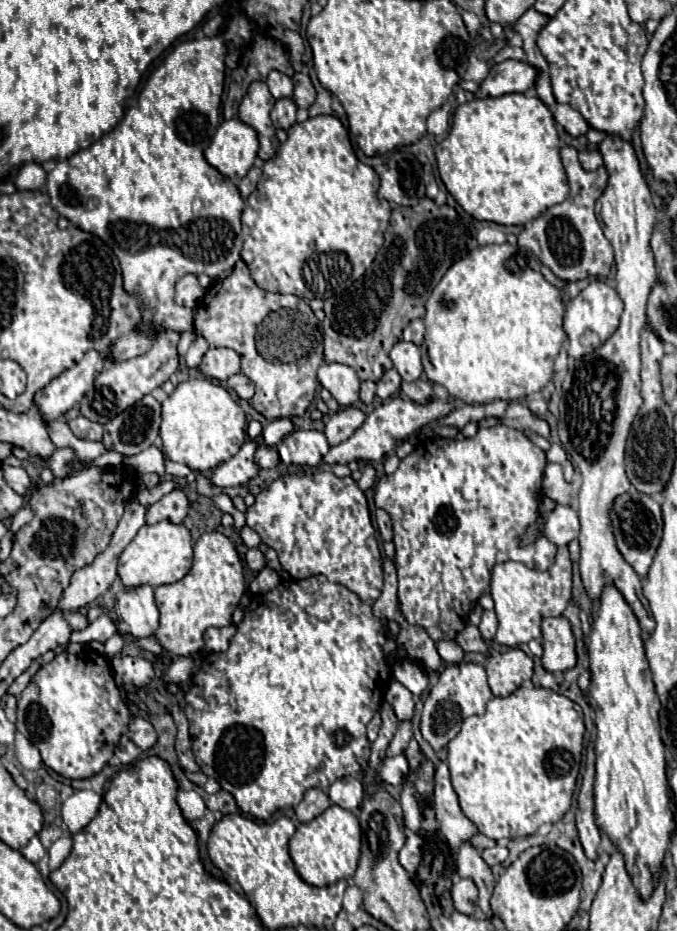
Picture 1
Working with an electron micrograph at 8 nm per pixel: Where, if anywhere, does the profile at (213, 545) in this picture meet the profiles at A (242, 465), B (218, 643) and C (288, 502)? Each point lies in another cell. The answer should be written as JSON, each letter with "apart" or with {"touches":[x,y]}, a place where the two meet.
{"A":"apart","B":{"touches":[210,627]},"C":"apart"}

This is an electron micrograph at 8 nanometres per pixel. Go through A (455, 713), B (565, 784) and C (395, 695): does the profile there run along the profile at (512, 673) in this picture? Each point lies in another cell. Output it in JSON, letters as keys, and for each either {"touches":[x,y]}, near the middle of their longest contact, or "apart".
{"A":{"touches":[487,681]},"B":{"touches":[510,693]},"C":"apart"}

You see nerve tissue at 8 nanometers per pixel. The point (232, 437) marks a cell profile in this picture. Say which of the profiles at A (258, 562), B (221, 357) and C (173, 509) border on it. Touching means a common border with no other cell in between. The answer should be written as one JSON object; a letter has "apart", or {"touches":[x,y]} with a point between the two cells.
{"A":"apart","B":{"touches":[208,377]},"C":"apart"}

